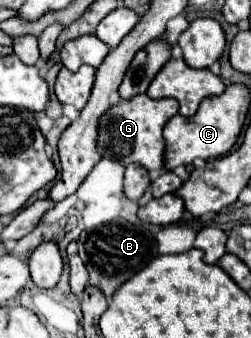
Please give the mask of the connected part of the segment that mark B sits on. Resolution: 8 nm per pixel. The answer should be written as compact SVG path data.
M117 218L115 222L103 224L91 232L81 232L77 244L79 256L89 272L89 286L97 286L107 300L111 300L115 290L125 284L135 272L143 270L153 258L157 258L157 242L149 234L149 228L125 218Z

